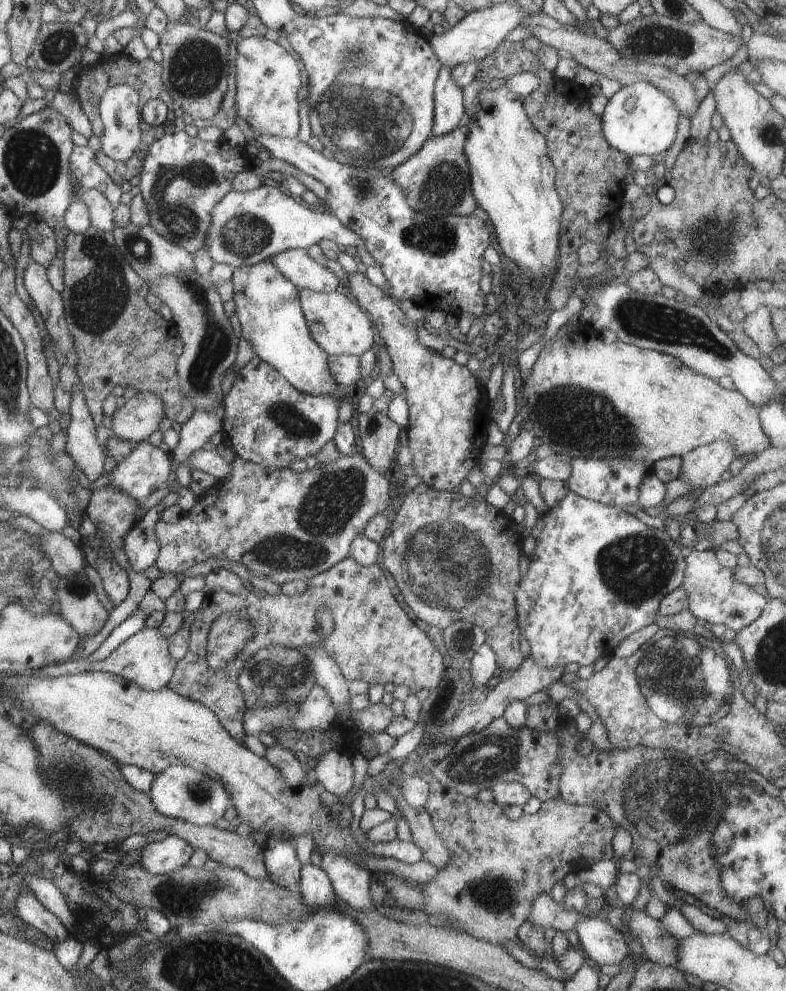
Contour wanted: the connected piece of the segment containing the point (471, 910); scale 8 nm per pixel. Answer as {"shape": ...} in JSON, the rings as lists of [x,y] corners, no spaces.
{"shape":[[[432,776],[428,778],[430,798],[424,811],[430,814],[434,830],[440,834],[452,852],[448,866],[426,884],[410,882],[422,892],[420,910],[428,915],[443,915],[458,924],[458,929],[478,940],[503,946],[506,942],[516,943],[518,930],[527,922],[532,902],[562,881],[572,866],[591,866],[602,860],[614,858],[612,842],[614,824],[606,812],[590,806],[569,804],[561,797],[544,802],[536,814],[520,816],[510,820],[504,816],[496,802],[480,802],[476,797],[466,797],[440,785]]]}

